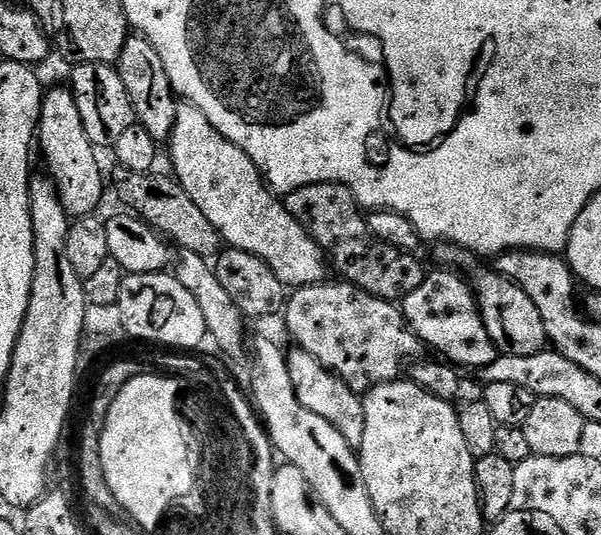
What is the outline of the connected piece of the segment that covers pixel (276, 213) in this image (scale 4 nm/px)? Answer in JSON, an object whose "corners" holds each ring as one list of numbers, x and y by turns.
{"corners":[[183,103,178,108,177,121,173,123,173,135,169,142,171,165,175,168,173,176,189,195,189,199,193,199,193,203,197,203,197,207,204,213,205,219,209,219,209,223,213,223,220,238,230,248,249,251,249,255,257,255,257,259,269,263,273,275,277,275,277,279,281,279,281,283,285,287,297,290,303,289,306,285,324,284,329,277,327,254,307,234,303,224,297,219,293,219,286,204,263,180,263,175,253,163,253,159,249,159,249,155,245,155,245,151,241,151,241,147,229,143,229,139,225,139,225,135,221,135,221,131,214,129,209,123,209,119,205,119,205,115,201,115,201,111,196,105]]}

